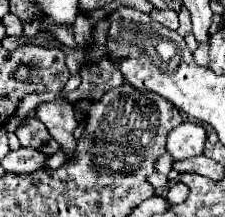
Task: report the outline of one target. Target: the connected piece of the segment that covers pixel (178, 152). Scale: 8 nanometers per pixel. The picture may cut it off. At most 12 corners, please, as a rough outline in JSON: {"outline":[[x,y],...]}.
{"outline":[[183,121],[169,133],[175,161],[203,153],[203,125]]}

